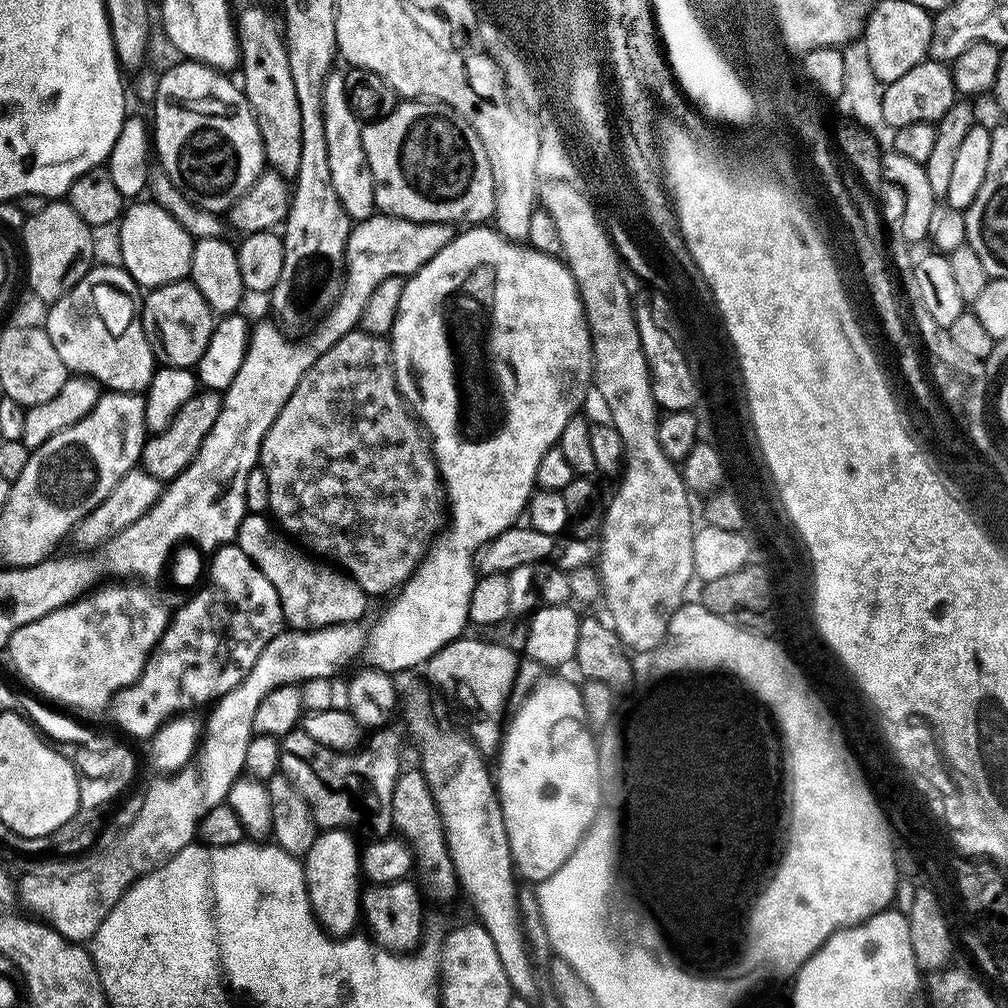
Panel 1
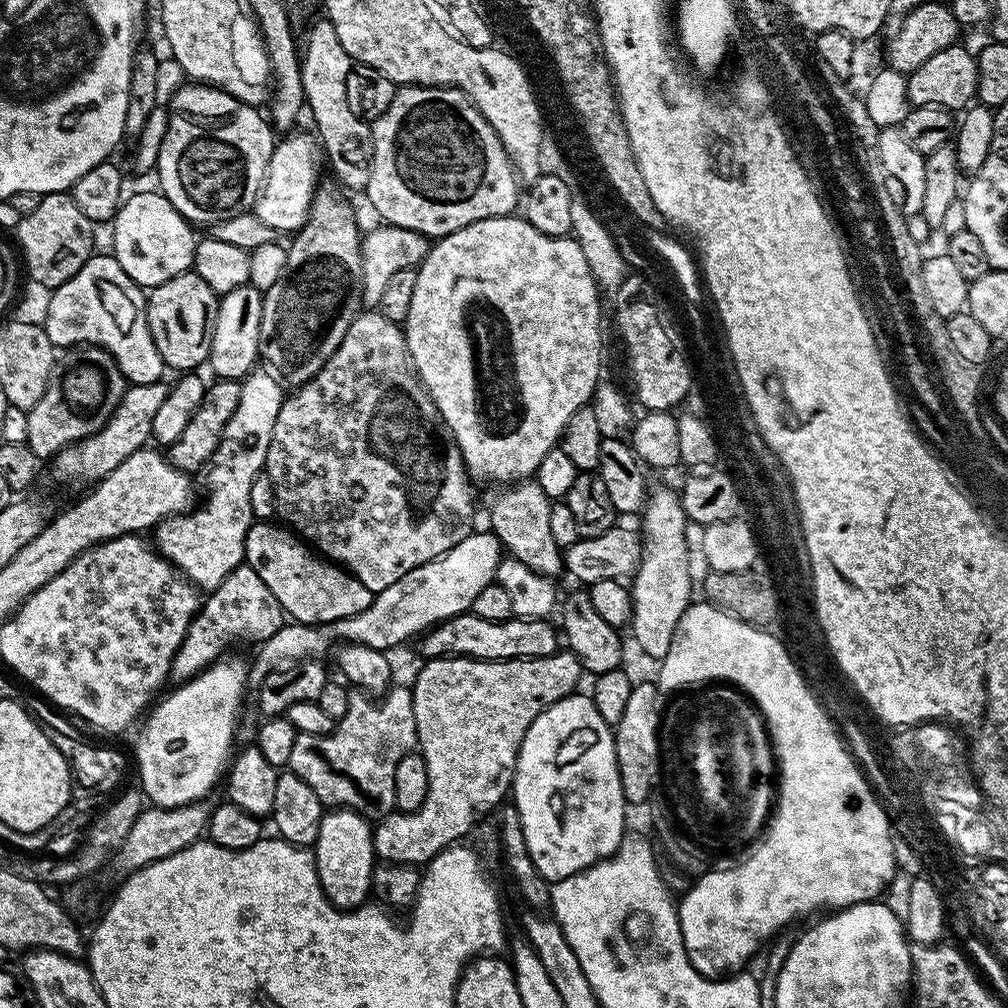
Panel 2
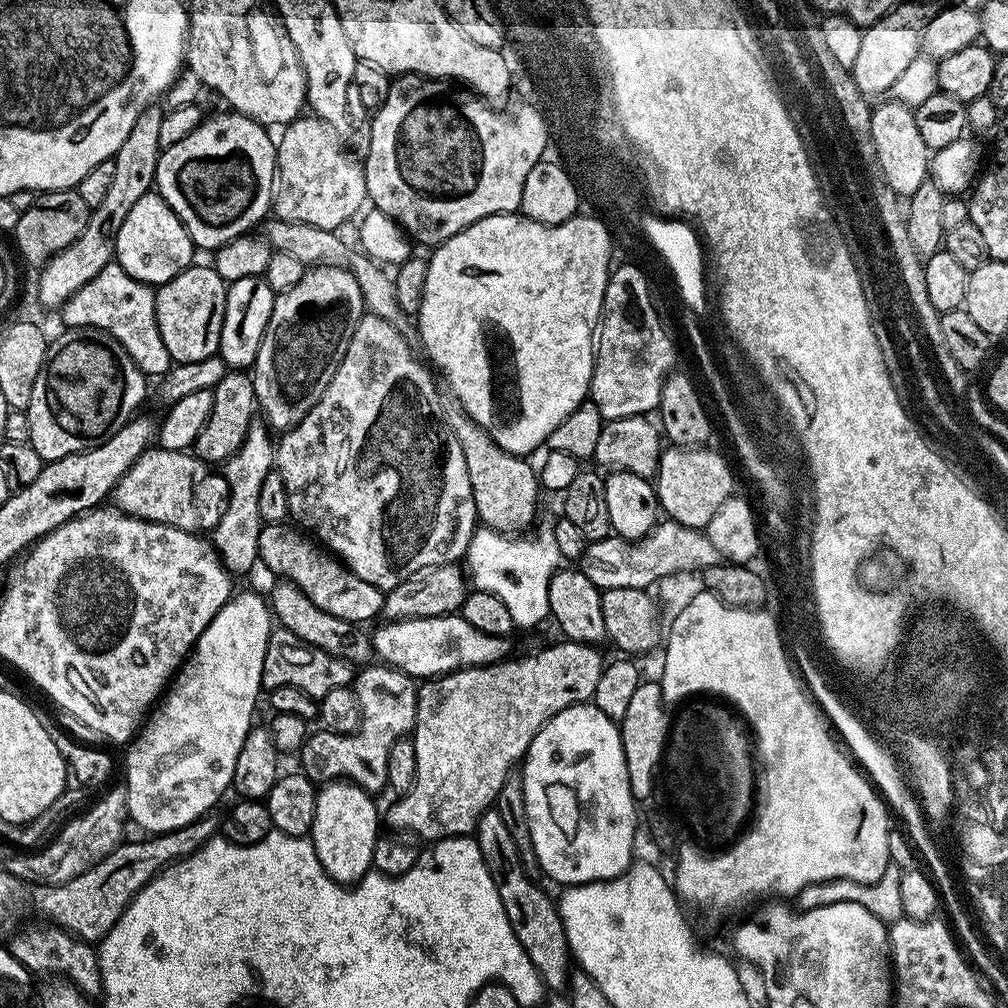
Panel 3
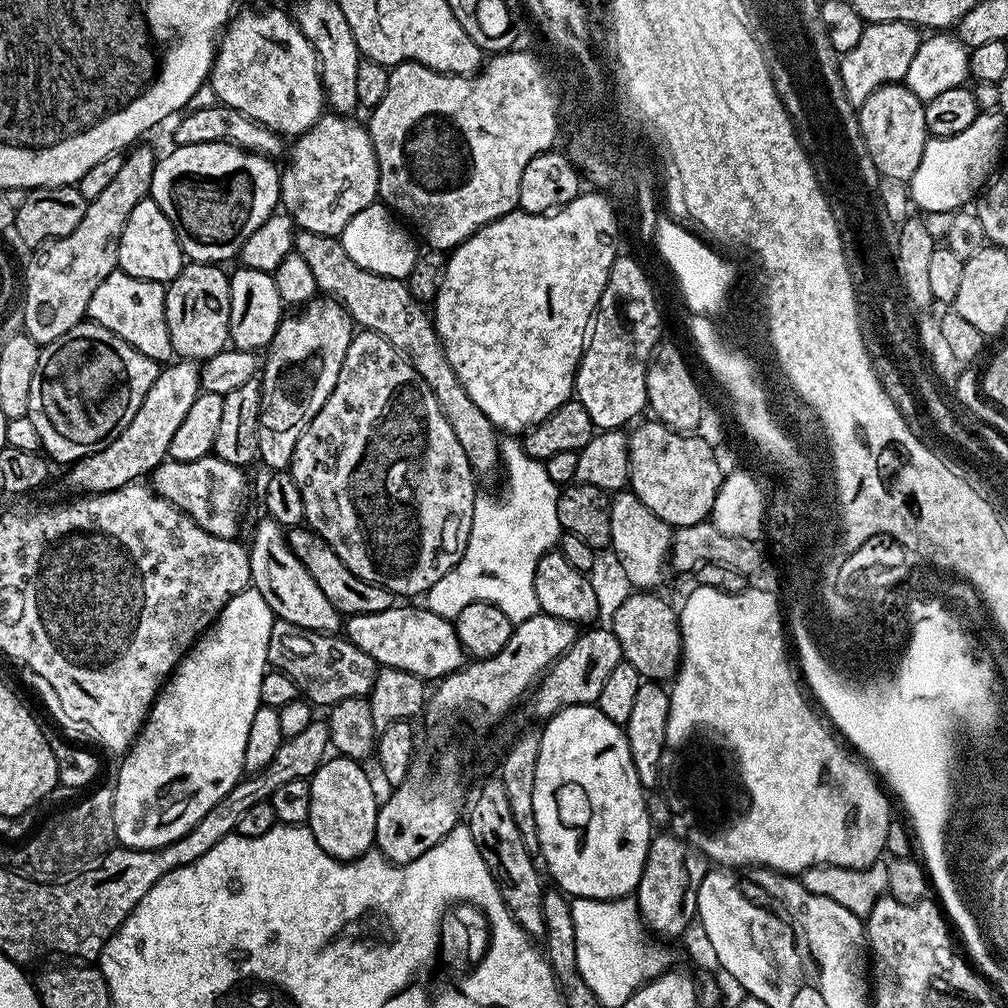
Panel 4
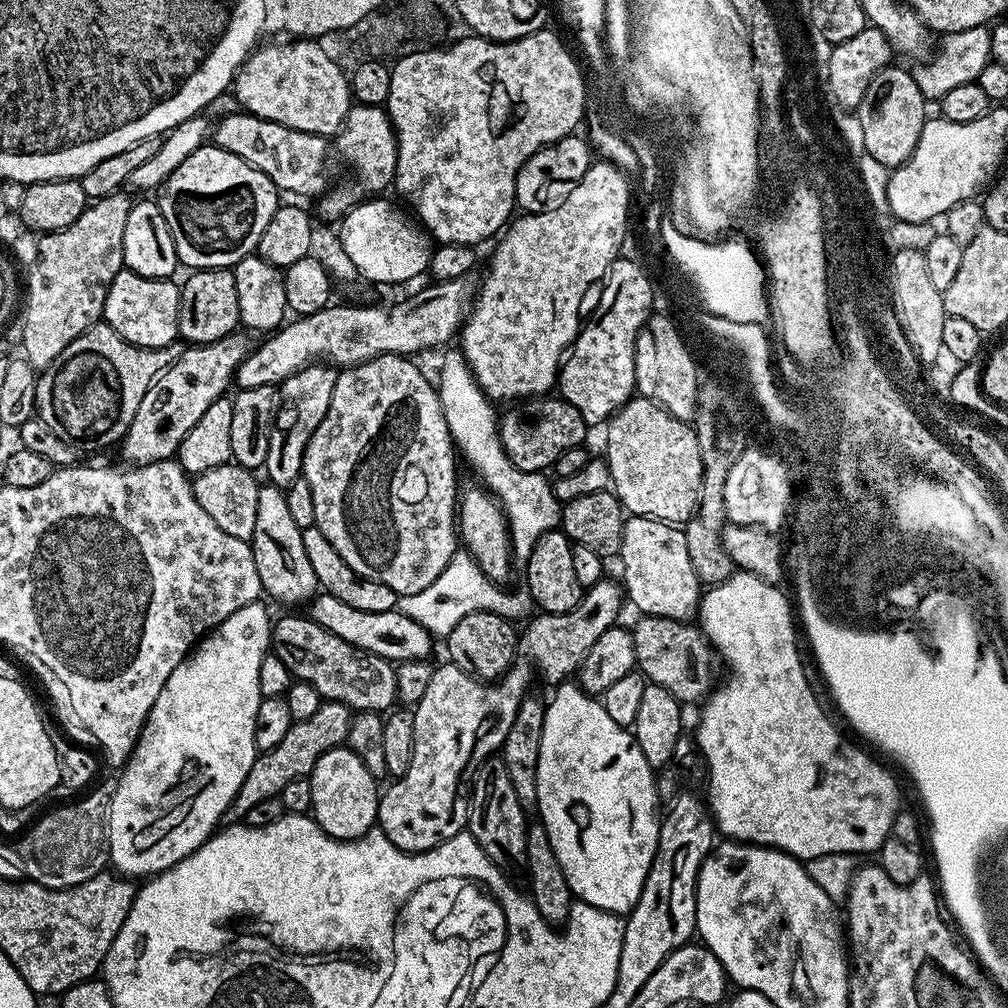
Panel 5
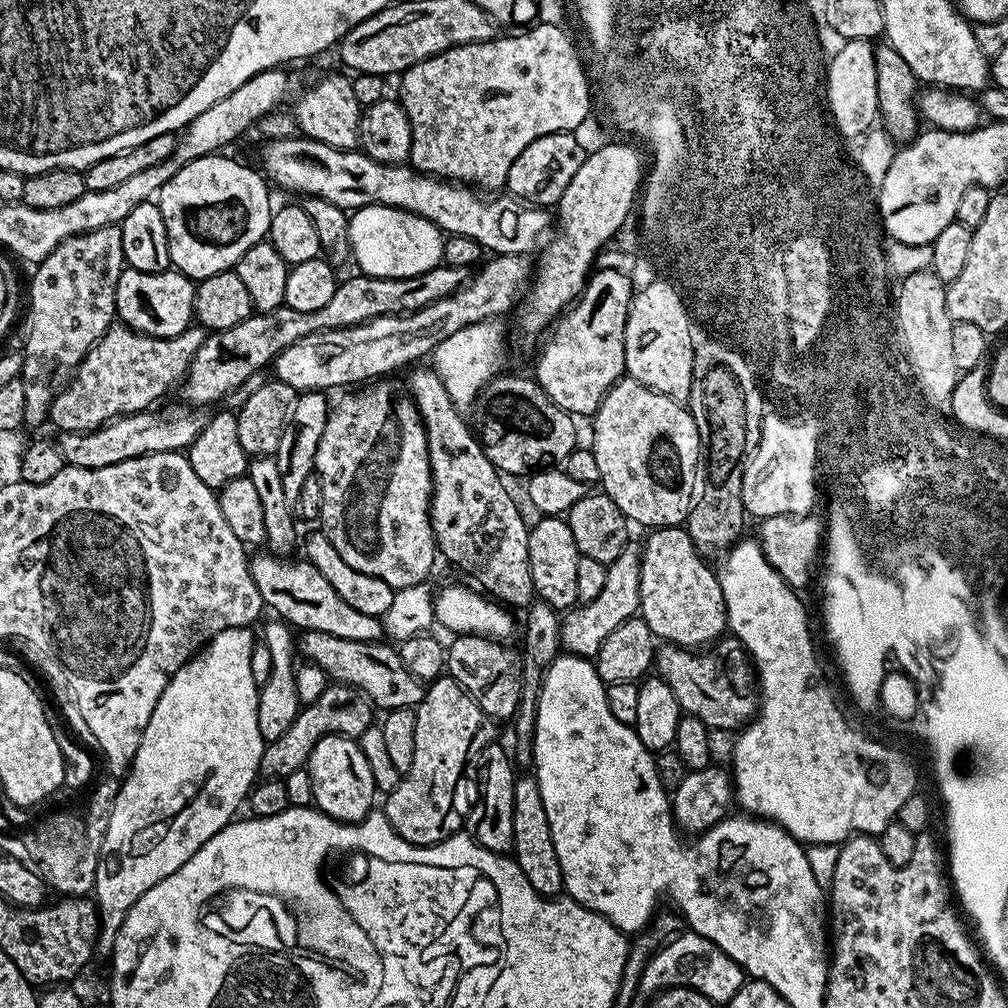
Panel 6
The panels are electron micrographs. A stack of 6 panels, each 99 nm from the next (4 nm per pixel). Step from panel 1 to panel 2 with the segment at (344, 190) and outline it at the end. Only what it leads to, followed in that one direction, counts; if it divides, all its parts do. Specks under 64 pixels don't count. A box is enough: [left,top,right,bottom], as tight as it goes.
[300,18,374,193]

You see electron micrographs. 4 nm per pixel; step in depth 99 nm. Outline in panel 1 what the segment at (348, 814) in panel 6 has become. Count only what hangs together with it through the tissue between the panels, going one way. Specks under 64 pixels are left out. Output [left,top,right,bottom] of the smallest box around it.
[302,828,362,938]

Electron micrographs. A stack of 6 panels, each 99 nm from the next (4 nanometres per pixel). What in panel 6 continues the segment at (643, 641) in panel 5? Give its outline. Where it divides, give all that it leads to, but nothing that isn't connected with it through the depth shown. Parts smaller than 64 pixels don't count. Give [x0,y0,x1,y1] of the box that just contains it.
[655,643,758,732]

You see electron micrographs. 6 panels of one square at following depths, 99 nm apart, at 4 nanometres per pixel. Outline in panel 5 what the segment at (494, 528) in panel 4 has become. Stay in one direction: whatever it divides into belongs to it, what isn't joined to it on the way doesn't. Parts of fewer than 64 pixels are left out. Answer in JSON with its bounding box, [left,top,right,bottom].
[407,351,561,638]

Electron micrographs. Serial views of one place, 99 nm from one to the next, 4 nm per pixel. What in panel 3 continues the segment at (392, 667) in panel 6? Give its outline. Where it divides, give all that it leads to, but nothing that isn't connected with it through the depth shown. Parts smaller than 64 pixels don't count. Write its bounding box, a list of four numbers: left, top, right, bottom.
[262,627,354,702]

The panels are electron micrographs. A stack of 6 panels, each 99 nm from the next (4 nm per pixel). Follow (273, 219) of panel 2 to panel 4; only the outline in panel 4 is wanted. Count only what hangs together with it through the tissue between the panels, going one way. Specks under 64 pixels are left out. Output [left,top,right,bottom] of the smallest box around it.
[280,114,380,237]

